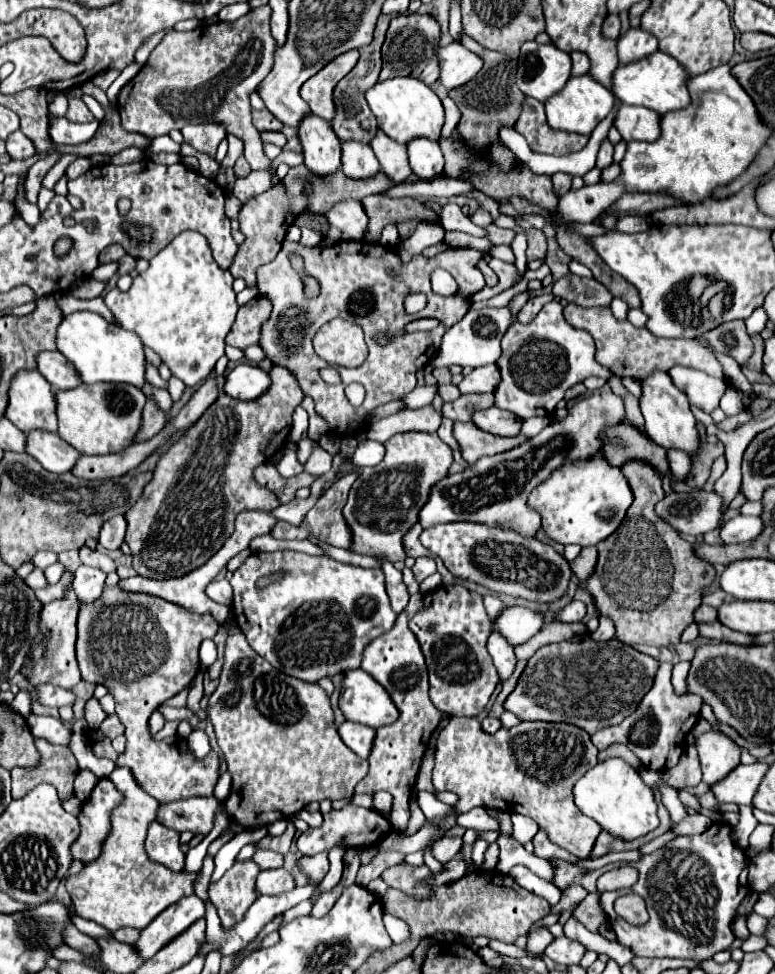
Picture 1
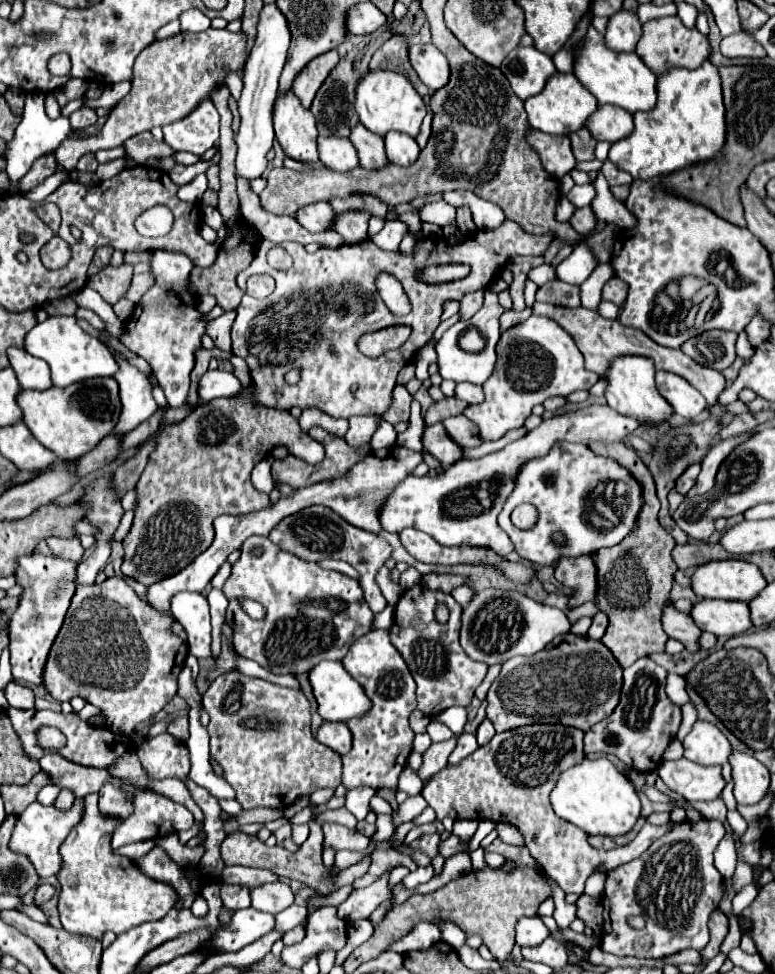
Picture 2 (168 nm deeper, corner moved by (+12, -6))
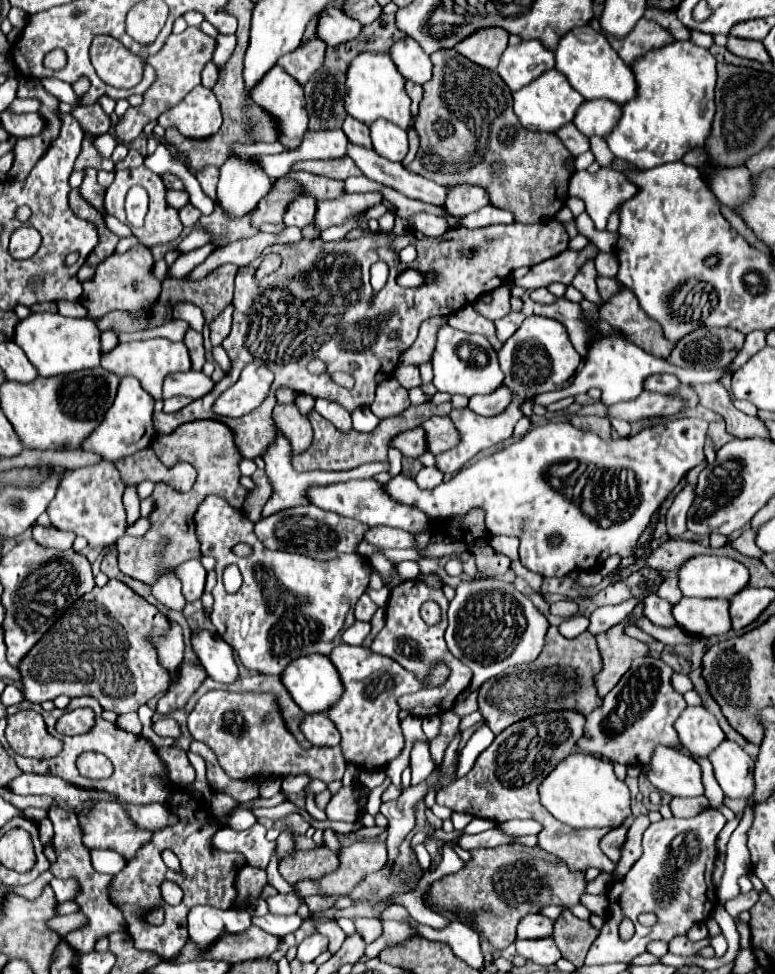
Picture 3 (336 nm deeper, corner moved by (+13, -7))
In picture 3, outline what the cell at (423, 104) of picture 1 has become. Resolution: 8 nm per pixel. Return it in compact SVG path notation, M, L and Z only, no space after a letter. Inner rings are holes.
M362 52L358 54L346 72L346 96L344 96L344 108L350 116L356 120L368 124L374 122L374 118L386 118L388 122L394 122L402 130L408 128L412 116L410 116L410 98L404 90L404 78L398 74L394 62L388 54L380 52Z

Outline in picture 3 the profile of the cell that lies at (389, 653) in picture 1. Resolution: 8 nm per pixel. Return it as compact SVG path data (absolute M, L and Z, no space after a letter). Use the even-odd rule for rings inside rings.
M338 644L330 652L330 660L336 666L344 692L342 698L326 712L328 718L336 724L342 736L342 752L346 762L352 762L360 768L382 768L394 760L404 750L404 734L398 722L398 698L402 694L418 692L424 686L437 687L448 680L450 668L438 662L424 683L416 678L410 670L404 670L392 658L374 654L370 648Z

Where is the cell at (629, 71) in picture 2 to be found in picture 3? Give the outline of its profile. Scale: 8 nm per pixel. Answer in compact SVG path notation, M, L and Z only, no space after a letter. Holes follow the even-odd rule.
M580 26L566 32L554 50L556 70L560 70L574 90L578 90L586 100L592 98L608 98L616 104L626 104L636 94L634 74L628 64L624 64L618 54L612 50L604 34L594 30L592 26Z

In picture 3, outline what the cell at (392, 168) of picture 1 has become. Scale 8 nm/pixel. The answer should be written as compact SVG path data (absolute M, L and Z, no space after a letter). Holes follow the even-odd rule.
M346 116L344 124L342 124L344 134L348 136L350 142L358 142L358 146L370 146L370 130L366 124L358 122L352 116Z

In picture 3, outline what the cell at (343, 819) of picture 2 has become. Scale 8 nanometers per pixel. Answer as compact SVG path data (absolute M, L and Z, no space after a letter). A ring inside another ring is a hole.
M360 784L340 788L332 796L332 800L328 802L328 806L326 806L328 820L354 822L360 816L360 812L362 812L362 808L358 806L358 800L362 800L364 796L368 796L368 792Z

